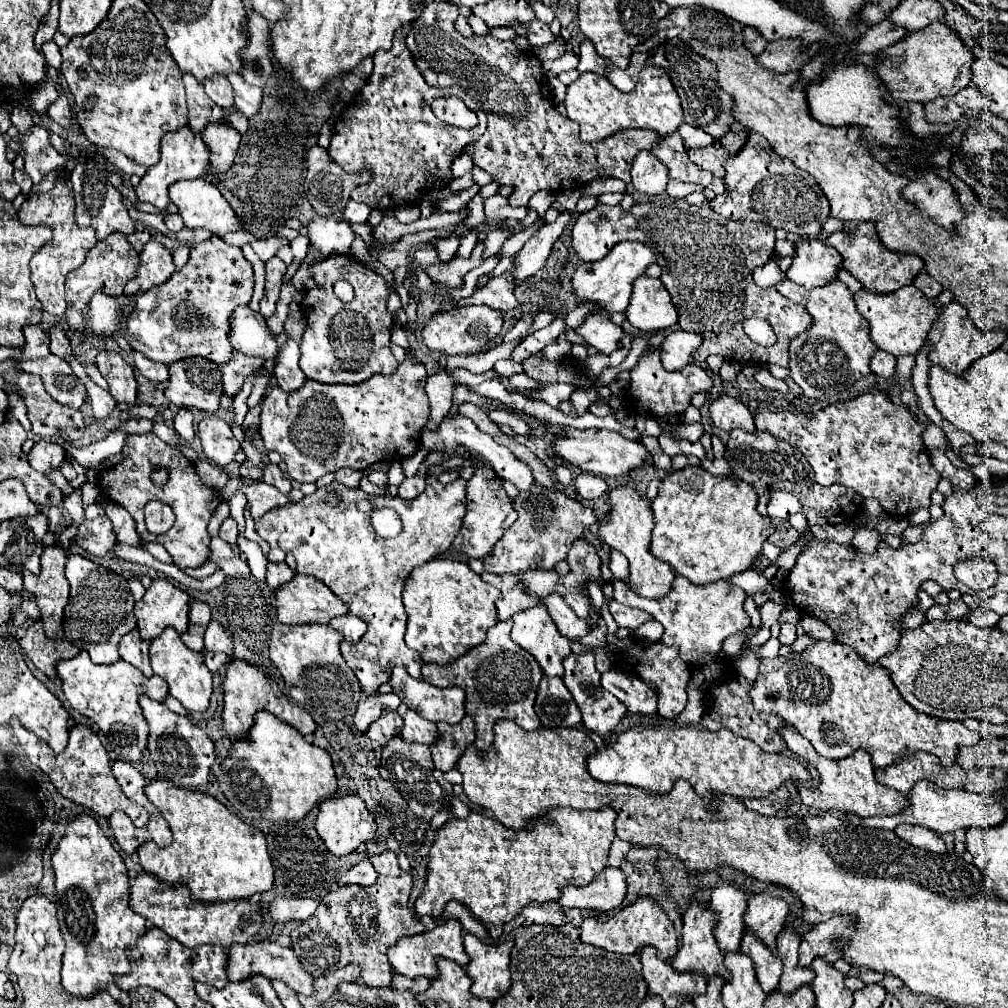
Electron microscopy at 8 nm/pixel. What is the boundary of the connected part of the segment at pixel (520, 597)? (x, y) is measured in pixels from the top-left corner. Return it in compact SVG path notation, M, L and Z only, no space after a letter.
M484 571L480 577L502 591L502 597L496 603L500 621L506 621L514 613L518 613L522 609L530 609L530 607L540 603L540 599L536 595L526 593L526 589L522 587L518 575L508 575L508 573L506 575L494 575L494 573Z

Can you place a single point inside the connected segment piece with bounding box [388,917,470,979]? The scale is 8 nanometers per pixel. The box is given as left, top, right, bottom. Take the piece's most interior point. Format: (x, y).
(412, 956)

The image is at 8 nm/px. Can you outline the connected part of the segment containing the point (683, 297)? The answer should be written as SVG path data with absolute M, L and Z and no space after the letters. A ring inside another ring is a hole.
M666 197L666 199L634 205L630 211L624 211L620 205L616 207L596 205L594 209L580 213L572 229L572 245L582 261L600 261L610 253L614 245L622 241L640 241L656 253L656 263L662 267L660 281L664 283L664 287L672 297L672 303L680 317L680 327L686 331L698 333L704 339L702 345L692 355L690 359L692 363L704 363L708 355L722 355L728 363L754 363L754 365L774 363L780 367L788 367L790 341L812 327L812 317L802 305L786 299L776 289L758 287L752 279L752 271L776 255L774 251L776 237L770 225L754 223L754 221L732 221L712 211L710 203L696 207L696 205L690 205L686 199ZM750 317L766 319L772 325L778 337L778 341L772 347L758 347L742 331L742 323Z

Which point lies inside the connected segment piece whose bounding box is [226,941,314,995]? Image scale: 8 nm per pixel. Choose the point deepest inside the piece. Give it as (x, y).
(269, 959)

